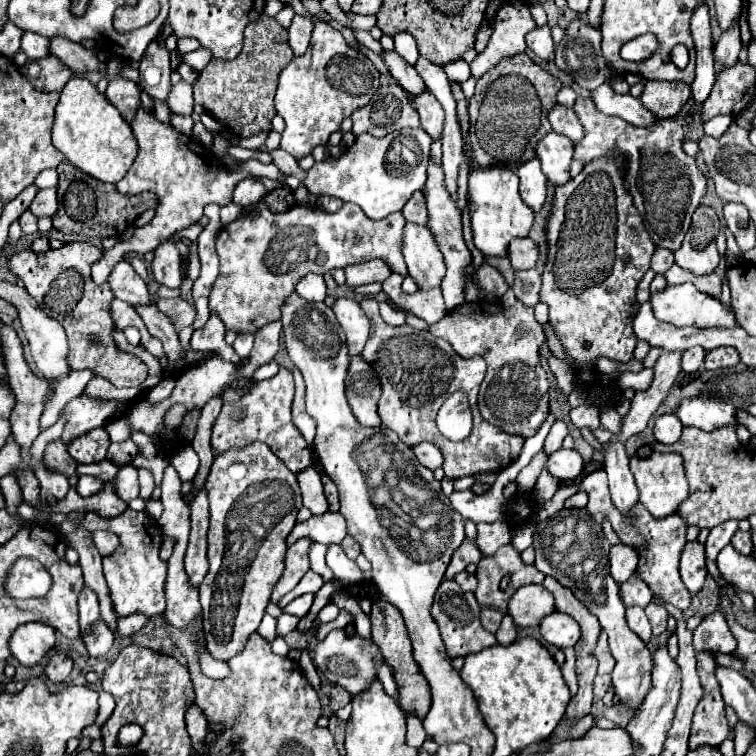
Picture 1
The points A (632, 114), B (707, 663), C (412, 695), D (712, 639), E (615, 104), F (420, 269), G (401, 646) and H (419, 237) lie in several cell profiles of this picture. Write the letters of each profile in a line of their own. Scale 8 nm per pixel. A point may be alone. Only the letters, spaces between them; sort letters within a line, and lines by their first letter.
A E
B
C G
D
F H

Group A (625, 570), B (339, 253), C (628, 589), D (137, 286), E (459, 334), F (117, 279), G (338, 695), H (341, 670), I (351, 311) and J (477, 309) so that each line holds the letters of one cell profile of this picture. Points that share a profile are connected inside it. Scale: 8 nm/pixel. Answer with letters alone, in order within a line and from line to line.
A
B
C
D F
E J
G
H
I

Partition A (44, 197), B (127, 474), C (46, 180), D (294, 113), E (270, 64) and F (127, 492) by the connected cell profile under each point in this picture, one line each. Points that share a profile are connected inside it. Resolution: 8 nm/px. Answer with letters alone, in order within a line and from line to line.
A
B F
C
D
E

